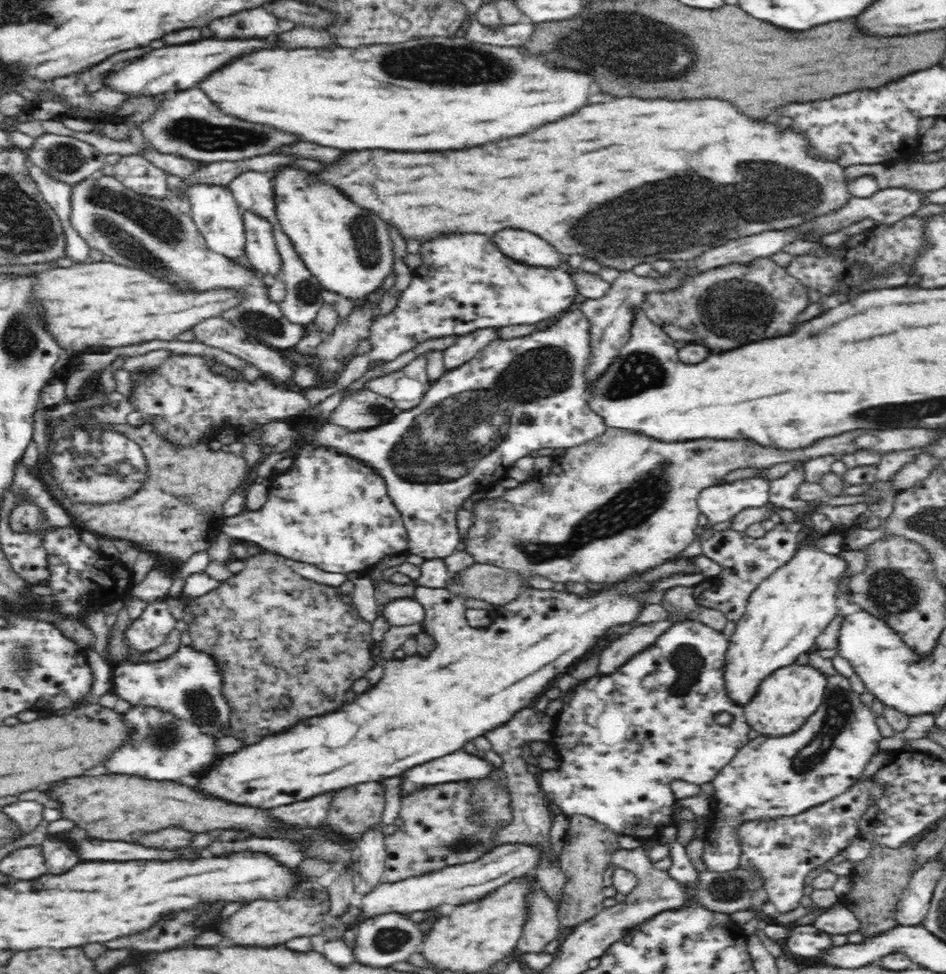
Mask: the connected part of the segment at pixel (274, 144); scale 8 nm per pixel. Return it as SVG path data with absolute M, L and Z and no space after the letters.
M190 88L178 94L178 98L161 98L158 110L152 117L140 124L154 150L161 153L184 157L195 163L212 163L220 161L242 162L254 156L264 156L286 146L294 146L300 140L296 134L282 132L268 124L254 124L240 120L222 112L222 108L210 100L210 96L200 88Z

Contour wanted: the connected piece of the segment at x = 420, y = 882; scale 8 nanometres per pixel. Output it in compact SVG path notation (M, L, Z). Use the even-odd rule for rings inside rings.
M520 843L504 844L492 847L474 862L446 866L437 873L424 874L421 877L405 878L400 882L380 882L362 898L361 918L372 918L388 913L409 913L427 911L443 904L458 906L486 896L499 886L510 882L513 878L525 874L535 874L535 866L539 859L539 850L533 846Z

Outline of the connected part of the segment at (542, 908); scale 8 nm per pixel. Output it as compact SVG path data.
M538 885L530 898L530 916L516 951L526 954L544 954L546 946L560 936L560 921L556 905L543 893Z

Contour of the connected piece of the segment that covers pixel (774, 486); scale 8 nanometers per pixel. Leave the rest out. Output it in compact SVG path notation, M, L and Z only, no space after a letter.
M800 464L789 470L783 477L769 481L768 501L778 508L812 511L810 503L791 496L802 482L804 482L804 466Z

